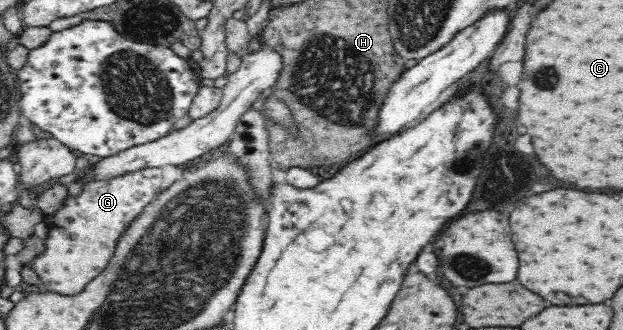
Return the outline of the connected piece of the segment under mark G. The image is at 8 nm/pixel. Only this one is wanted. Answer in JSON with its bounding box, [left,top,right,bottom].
[31,165,180,294]

